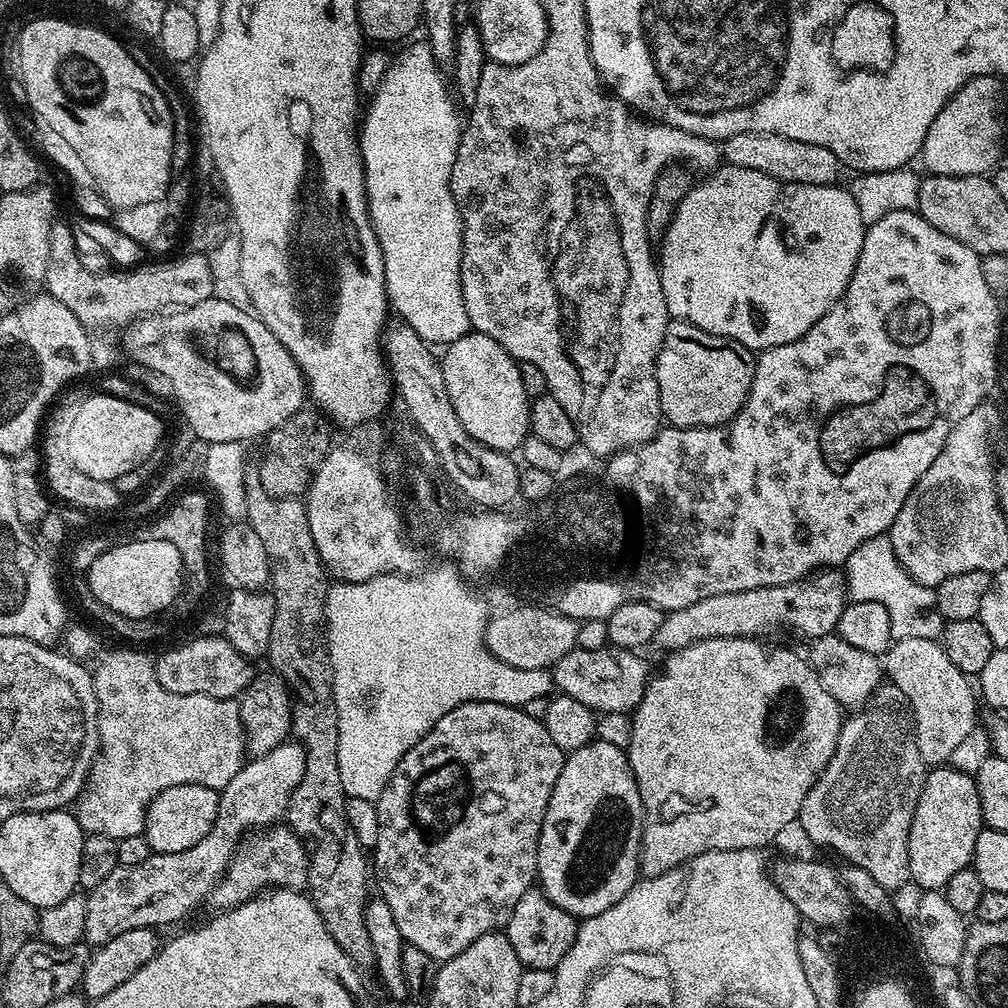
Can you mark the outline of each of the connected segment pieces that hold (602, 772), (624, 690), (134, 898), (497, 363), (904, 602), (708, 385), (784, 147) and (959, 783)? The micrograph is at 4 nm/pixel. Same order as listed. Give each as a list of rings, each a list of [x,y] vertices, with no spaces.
[[[593,739],[580,749],[567,753],[554,794],[550,794],[546,818],[538,838],[536,875],[539,887],[546,898],[554,902],[554,906],[562,906],[562,910],[580,920],[589,920],[594,914],[602,914],[602,910],[610,910],[610,906],[626,898],[640,876],[640,839],[643,833],[640,791],[625,749]]]
[[[605,646],[598,650],[582,650],[576,647],[551,669],[552,683],[563,695],[576,699],[596,714],[601,712],[635,712],[642,702],[649,673],[640,672],[636,660],[628,660],[623,648]]]
[[[285,742],[261,756],[252,756],[226,782],[226,786],[219,789],[218,818],[214,818],[214,826],[198,846],[190,846],[190,850],[182,850],[178,854],[148,854],[145,860],[137,864],[121,863],[119,867],[97,888],[87,893],[86,930],[84,940],[89,945],[99,946],[110,942],[110,938],[118,938],[125,930],[135,928],[159,929],[160,924],[176,924],[183,916],[188,916],[200,903],[207,901],[212,895],[212,888],[224,876],[237,848],[253,830],[264,830],[269,826],[285,819],[290,802],[290,794],[294,794],[294,786],[302,782],[302,774],[306,770],[306,754],[304,747],[298,742]]]
[[[475,330],[447,345],[443,352],[444,393],[458,414],[458,422],[466,426],[466,434],[499,452],[515,453],[530,435],[530,398],[522,390],[519,363],[494,338]]]
[[[875,536],[862,542],[862,546],[850,554],[846,565],[846,583],[852,600],[882,602],[882,606],[886,606],[886,614],[890,614],[893,641],[906,638],[936,640],[943,633],[946,621],[934,602],[933,589],[914,582],[914,578],[906,574],[894,554],[891,542],[884,536]]]
[[[684,320],[669,323],[656,359],[663,419],[674,428],[719,428],[740,413],[754,382],[753,349],[710,334]]]
[[[730,134],[730,138],[720,144],[720,154],[725,164],[742,166],[746,170],[762,170],[762,174],[770,174],[791,184],[835,185],[842,173],[840,160],[834,158],[826,146],[814,146],[814,142],[798,142],[778,134]]]
[[[949,766],[933,767],[925,775],[922,794],[914,810],[914,822],[910,826],[908,853],[910,854],[911,883],[921,884],[919,887],[924,890],[943,889],[944,884],[950,882],[953,874],[958,874],[958,870],[971,865],[974,842],[978,842],[978,834],[983,827],[985,823],[982,818],[982,802],[978,798],[975,775],[959,772],[958,769]]]

